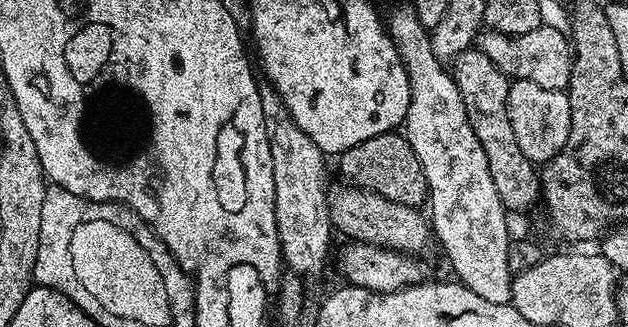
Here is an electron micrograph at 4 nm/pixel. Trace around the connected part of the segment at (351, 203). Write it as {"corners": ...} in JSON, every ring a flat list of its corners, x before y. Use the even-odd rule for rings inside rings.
{"corners":[[342,186,334,189,330,197,331,222,355,242,366,242,380,246,390,246,408,254,419,254,419,251,433,240,433,229,426,215,422,216,419,208,410,208,393,202,376,192,360,190,354,186]]}

